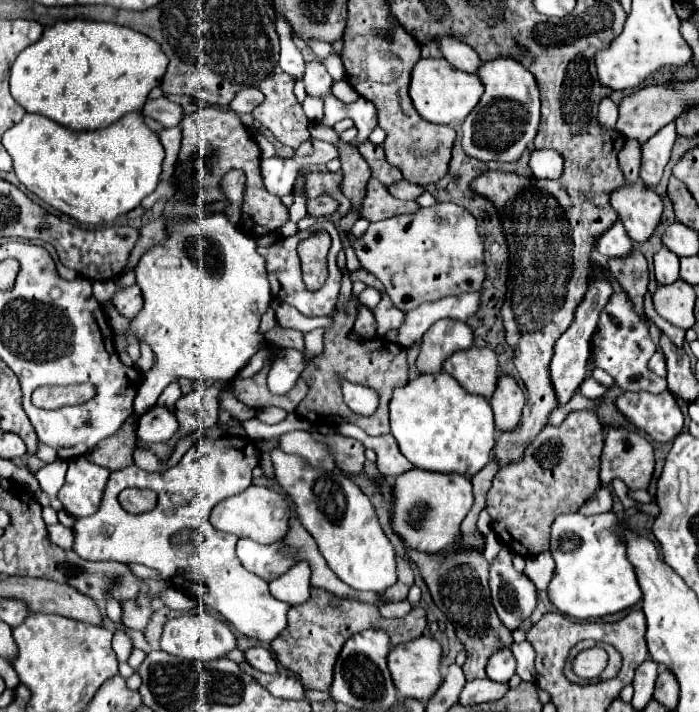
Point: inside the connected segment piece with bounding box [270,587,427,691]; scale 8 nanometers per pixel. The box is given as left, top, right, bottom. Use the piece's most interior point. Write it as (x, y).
(317, 629)

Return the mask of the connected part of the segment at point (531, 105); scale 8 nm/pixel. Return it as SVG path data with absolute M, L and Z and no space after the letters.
M511 57L481 63L477 75L485 85L485 93L463 123L463 151L479 161L517 161L537 135L541 101L535 77Z

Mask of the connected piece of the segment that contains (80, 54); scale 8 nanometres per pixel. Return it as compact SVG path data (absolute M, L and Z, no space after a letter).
M85 19L59 21L45 29L37 43L19 53L11 67L11 95L27 113L41 113L75 131L93 131L115 123L125 113L139 111L145 105L149 91L161 83L167 65L169 59L159 43L131 27Z

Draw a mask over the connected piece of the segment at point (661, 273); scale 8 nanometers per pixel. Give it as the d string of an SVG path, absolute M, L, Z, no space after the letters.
M667 247L655 255L655 277L661 285L675 283L675 279L679 279L679 257Z

